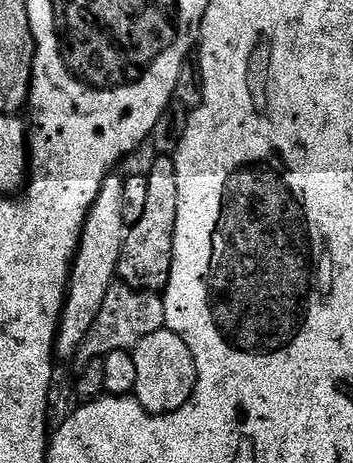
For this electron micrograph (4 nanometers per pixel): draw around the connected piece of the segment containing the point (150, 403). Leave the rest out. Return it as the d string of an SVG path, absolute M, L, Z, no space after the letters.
M166 327L161 328L143 338L131 353L137 369L137 386L133 395L145 411L163 416L176 412L191 400L196 388L196 363L192 351L180 335Z

